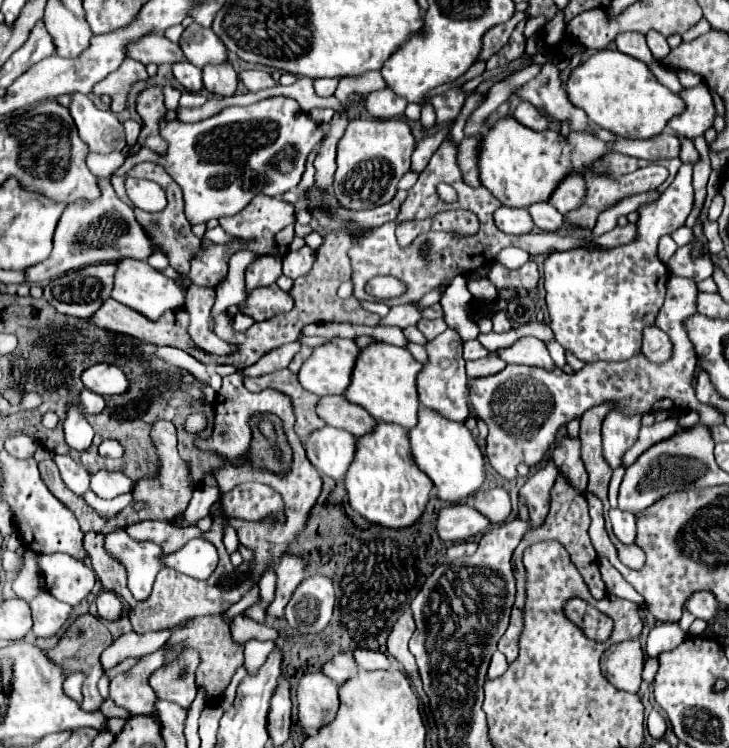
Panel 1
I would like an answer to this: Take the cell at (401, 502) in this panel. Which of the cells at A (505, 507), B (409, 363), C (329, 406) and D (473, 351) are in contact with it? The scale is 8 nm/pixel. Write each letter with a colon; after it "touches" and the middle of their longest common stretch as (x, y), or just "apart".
A: apart
B: touches (394, 423)
C: touches (369, 432)
D: apart

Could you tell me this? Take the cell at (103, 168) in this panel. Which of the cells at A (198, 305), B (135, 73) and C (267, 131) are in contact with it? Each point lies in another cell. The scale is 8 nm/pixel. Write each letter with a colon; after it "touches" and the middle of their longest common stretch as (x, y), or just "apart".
A: apart
B: apart
C: touches (119, 166)

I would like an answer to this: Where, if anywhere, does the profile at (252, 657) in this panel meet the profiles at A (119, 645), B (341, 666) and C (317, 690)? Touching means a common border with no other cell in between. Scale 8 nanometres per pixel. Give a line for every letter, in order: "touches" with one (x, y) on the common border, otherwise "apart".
A: apart
B: apart
C: apart

